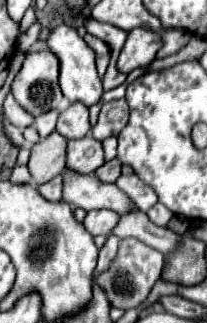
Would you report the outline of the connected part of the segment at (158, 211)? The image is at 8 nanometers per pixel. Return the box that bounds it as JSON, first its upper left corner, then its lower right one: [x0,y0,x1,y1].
[146,203,172,225]

